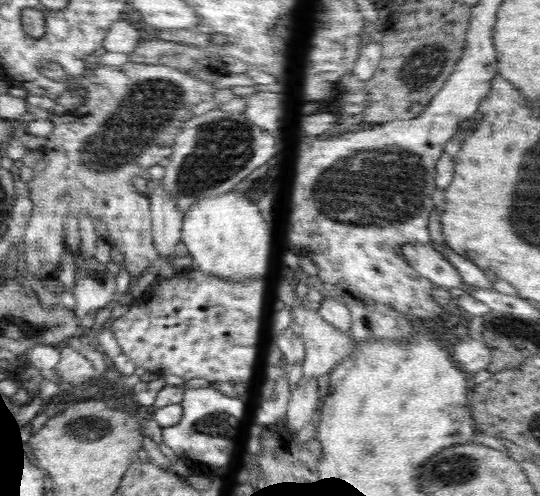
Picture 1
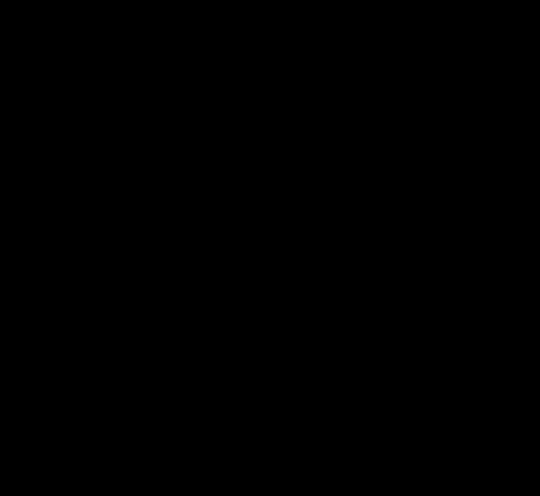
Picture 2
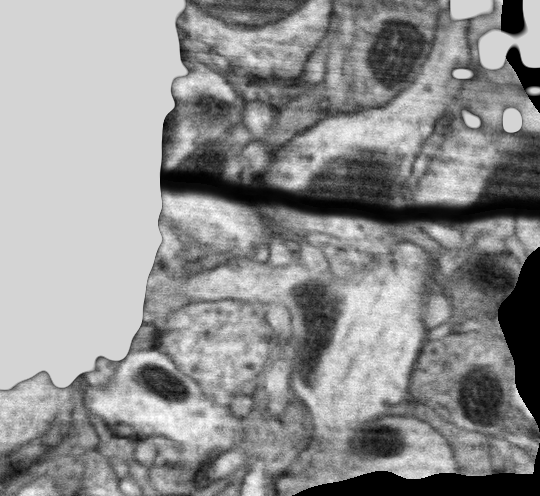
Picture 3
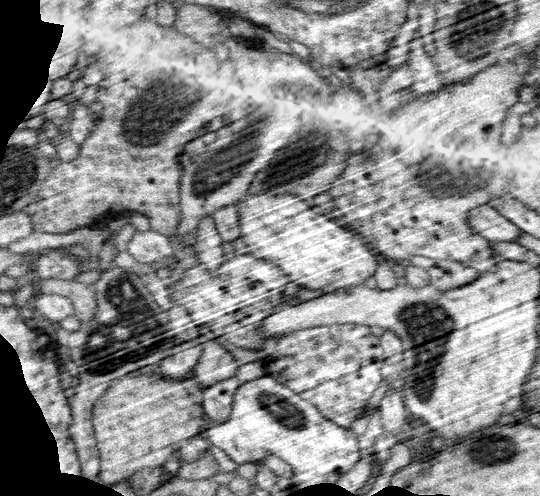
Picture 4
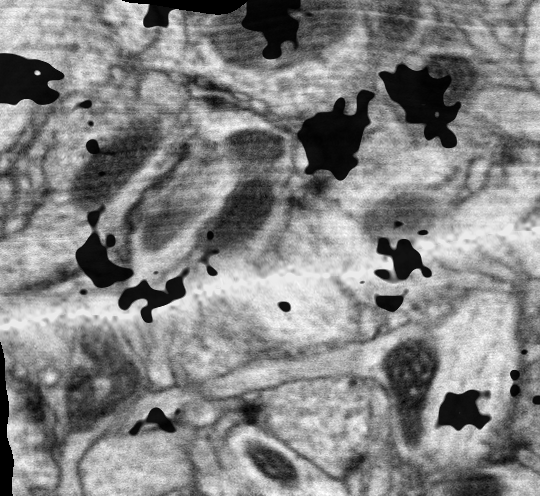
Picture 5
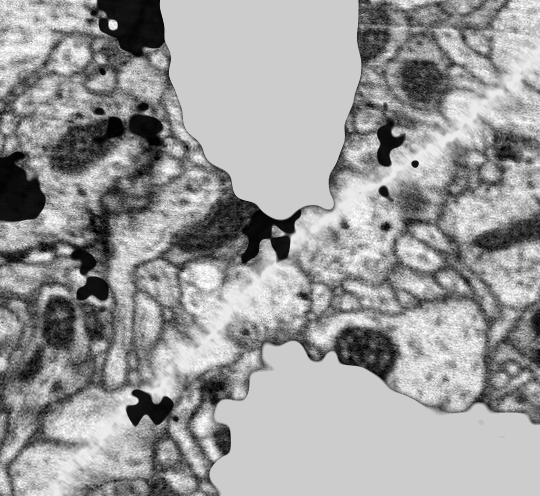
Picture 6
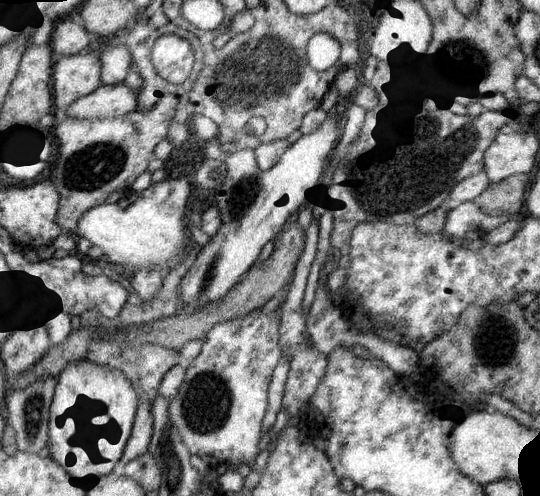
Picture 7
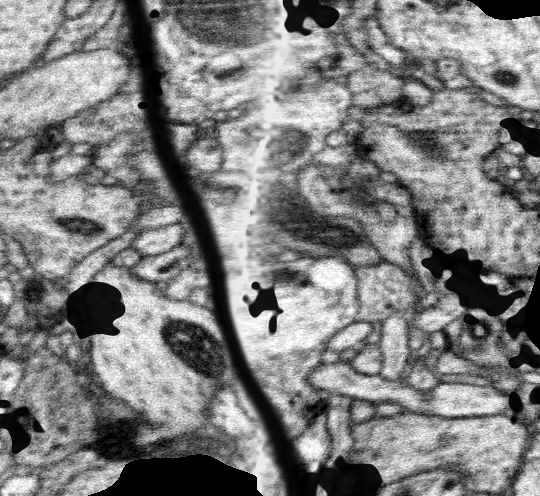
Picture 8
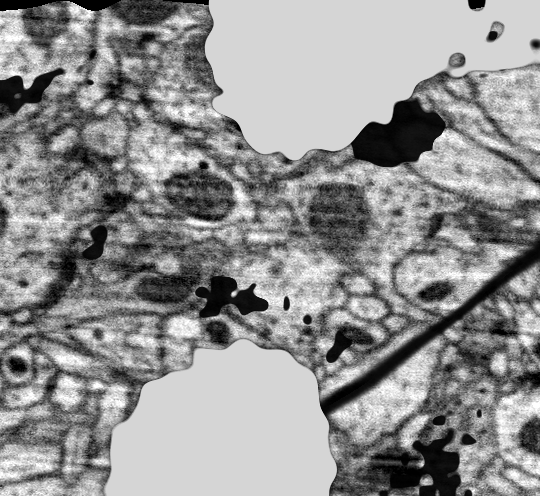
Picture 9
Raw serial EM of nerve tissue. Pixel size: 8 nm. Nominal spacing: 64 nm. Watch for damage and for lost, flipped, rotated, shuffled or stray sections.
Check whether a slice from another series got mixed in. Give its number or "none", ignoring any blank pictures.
7

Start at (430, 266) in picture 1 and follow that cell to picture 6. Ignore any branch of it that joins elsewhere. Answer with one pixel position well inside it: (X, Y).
(412, 253)

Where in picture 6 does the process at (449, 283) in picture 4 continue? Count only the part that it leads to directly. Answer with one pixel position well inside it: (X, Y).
(372, 297)

